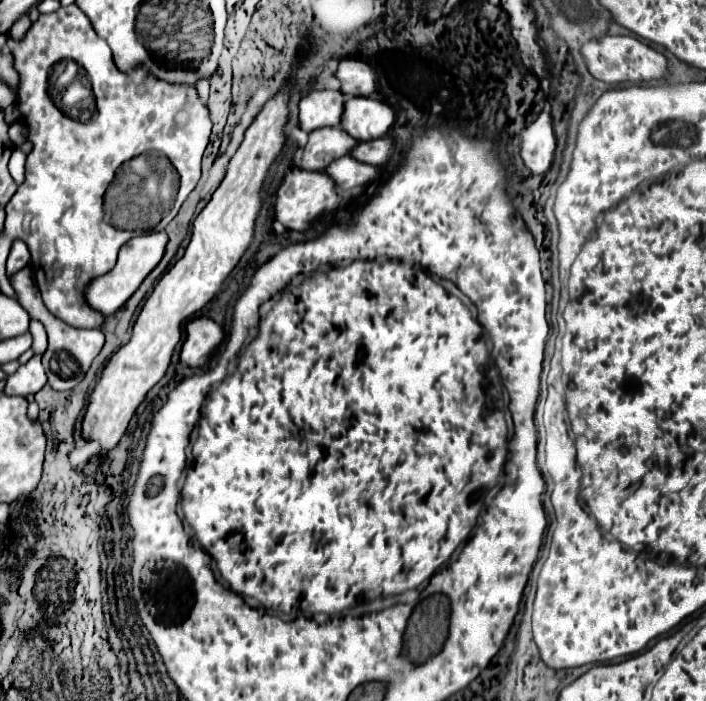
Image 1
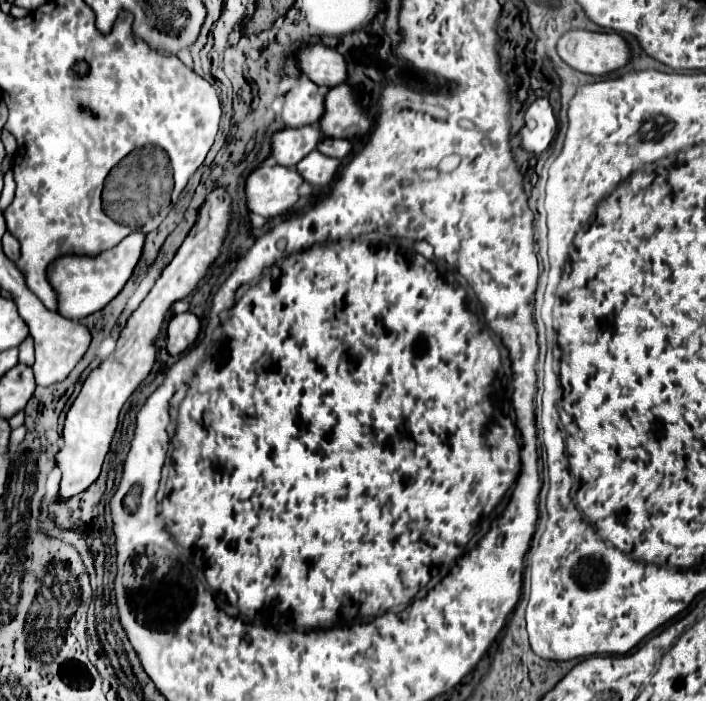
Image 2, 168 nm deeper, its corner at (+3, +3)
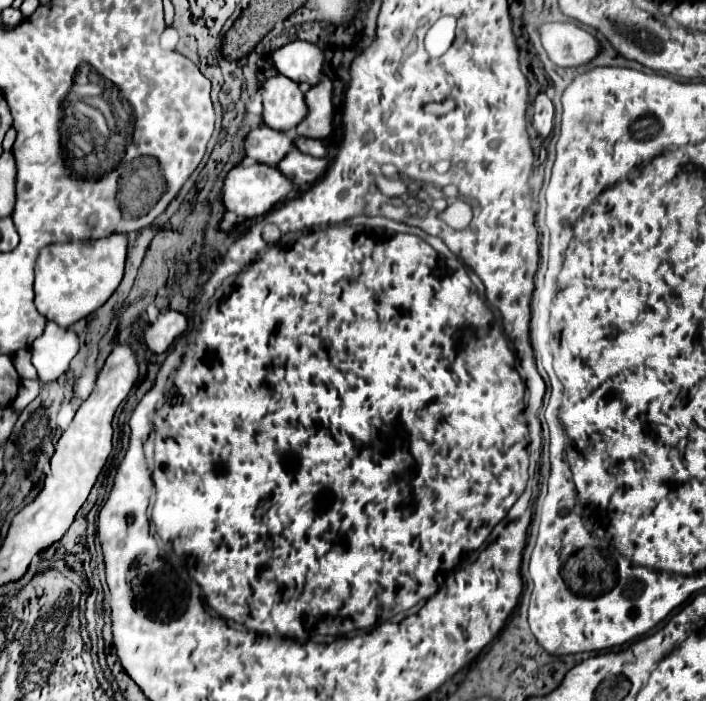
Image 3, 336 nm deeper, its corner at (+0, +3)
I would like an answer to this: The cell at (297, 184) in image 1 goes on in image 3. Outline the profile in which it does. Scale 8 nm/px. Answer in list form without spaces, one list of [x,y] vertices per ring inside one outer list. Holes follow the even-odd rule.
[[[255,163],[255,165],[249,165],[249,167],[245,167],[245,165],[233,167],[227,173],[225,181],[223,181],[221,201],[223,201],[223,205],[225,205],[227,211],[220,223],[220,228],[230,232],[236,225],[250,219],[246,217],[259,217],[259,215],[267,213],[269,209],[275,207],[275,203],[279,203],[281,199],[285,199],[291,189],[293,189],[291,181],[285,179],[285,175],[277,173],[275,167],[267,167],[267,165],[261,165],[261,163]],[[235,213],[241,216],[237,216]]]

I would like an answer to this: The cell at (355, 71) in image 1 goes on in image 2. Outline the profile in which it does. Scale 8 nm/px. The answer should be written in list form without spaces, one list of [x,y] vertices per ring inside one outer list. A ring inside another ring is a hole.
[[[312,45],[298,51],[298,65],[304,75],[308,75],[316,85],[338,87],[348,81],[346,59],[324,45]]]

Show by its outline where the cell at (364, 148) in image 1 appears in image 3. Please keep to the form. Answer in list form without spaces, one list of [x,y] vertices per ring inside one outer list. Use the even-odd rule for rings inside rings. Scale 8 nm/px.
[[[297,137],[293,139],[293,145],[301,151],[301,153],[307,153],[307,155],[313,155],[313,157],[325,157],[327,155],[327,145],[319,139],[303,139],[303,137]]]

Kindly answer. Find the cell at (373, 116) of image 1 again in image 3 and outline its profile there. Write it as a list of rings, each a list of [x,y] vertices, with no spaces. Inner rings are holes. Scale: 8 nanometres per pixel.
[[[327,77],[305,91],[307,117],[295,127],[297,135],[327,139],[333,133],[333,87]]]

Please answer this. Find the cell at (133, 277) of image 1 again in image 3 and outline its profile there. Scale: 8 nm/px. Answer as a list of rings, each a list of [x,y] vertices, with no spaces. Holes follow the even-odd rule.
[[[121,233],[89,239],[47,245],[35,259],[35,307],[59,327],[71,327],[79,319],[99,309],[123,279],[127,259],[127,237]]]

